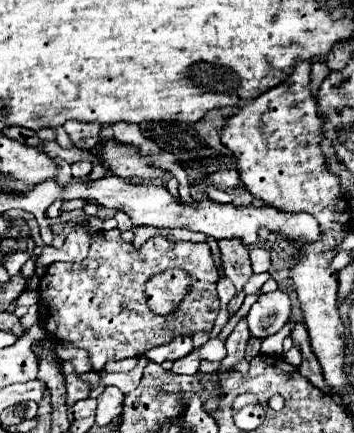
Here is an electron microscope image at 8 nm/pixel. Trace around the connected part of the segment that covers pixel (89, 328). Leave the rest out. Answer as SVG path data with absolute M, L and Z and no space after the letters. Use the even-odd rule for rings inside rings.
M119 229L99 231L91 235L89 255L81 263L53 263L47 267L45 275L39 281L39 325L49 333L57 343L71 343L89 353L89 363L93 371L103 371L105 363L111 359L127 359L145 355L149 349L171 341L175 335L193 335L199 331L211 331L215 317L219 313L217 297L217 269L211 259L207 243L189 243L189 241L167 241L165 237L153 237L135 249L131 243L123 243ZM167 269L183 269L191 277L191 285L181 305L169 315L155 315L145 303L145 285L155 273Z

